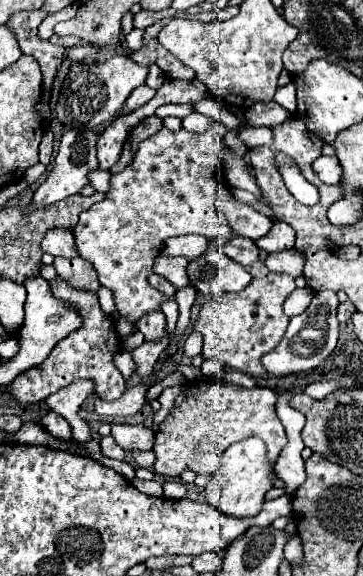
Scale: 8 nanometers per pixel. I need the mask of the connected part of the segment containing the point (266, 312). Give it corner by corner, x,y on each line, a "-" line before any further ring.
257,260
257,264
249,268
253,280
245,290
223,294
203,304
199,318
195,322
195,330
203,334
205,358
223,360
233,370
251,374
255,378
271,380
273,376
261,370
261,354
273,350
287,330
289,316
285,316
283,312
283,302
295,290
295,280
289,274
271,272
259,262
261,260

